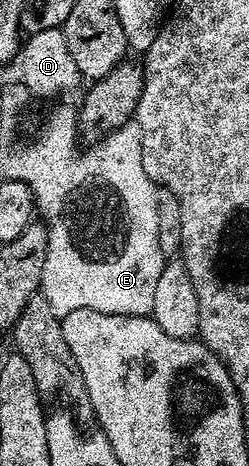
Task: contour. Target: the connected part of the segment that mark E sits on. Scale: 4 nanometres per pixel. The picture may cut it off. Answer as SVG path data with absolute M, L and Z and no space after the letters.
M137 123L124 124L110 133L110 152L106 152L106 164L102 164L102 172L98 172L98 180L94 180L94 188L90 188L90 200L86 200L86 208L90 208L90 212L94 212L94 208L98 208L98 212L106 208L106 212L118 212L118 216L70 216L70 208L66 208L66 216L58 216L58 220L54 220L54 236L48 236L48 258L44 262L41 294L46 296L58 317L67 316L72 314L72 310L81 308L103 312L109 316L144 316L153 313L156 282L160 282L164 257L156 242L156 188L144 174L142 135Z

